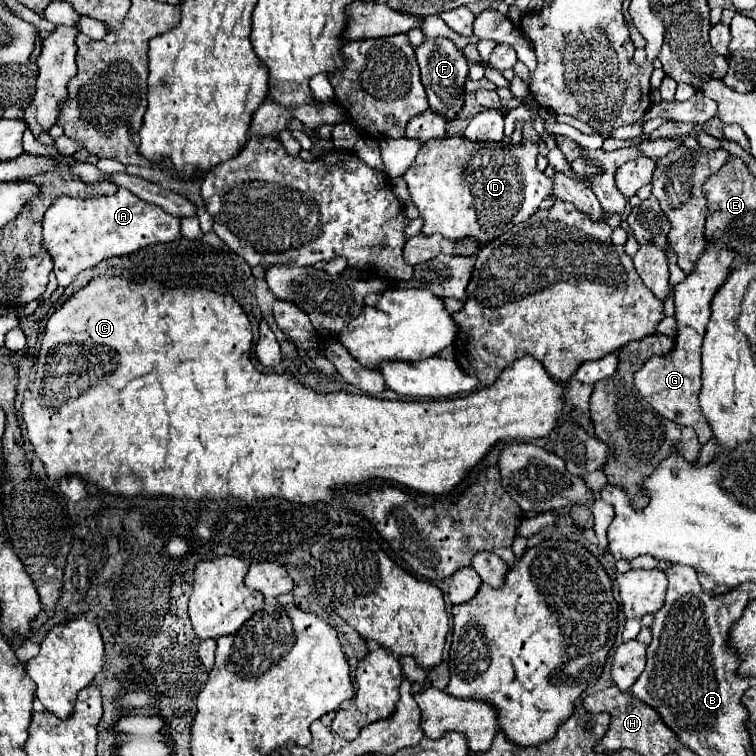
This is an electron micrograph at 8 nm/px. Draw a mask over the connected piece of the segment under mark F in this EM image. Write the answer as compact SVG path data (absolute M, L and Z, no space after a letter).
M428 38L422 46L416 48L416 58L422 72L422 84L428 94L430 110L444 116L446 120L456 118L456 114L464 106L464 84L468 80L468 60L456 48L456 44L448 38Z

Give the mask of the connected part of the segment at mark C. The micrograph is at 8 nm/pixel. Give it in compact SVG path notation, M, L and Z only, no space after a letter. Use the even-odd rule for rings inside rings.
M94 278L86 288L74 294L68 302L64 302L48 320L46 334L42 340L40 356L34 366L34 380L30 386L30 398L22 404L22 418L28 428L28 440L34 444L34 452L44 462L48 476L58 482L62 476L78 472L86 482L96 484L98 488L124 494L124 496L178 496L178 498L240 498L246 502L258 502L264 498L284 498L288 502L310 504L310 502L332 502L334 492L344 486L366 486L372 480L384 480L392 484L402 484L428 494L446 494L456 488L456 484L470 472L474 464L478 464L486 452L500 440L532 440L548 436L554 428L556 420L564 414L564 384L554 382L542 364L524 356L508 366L500 378L486 388L480 388L468 396L448 398L448 400L426 400L426 402L402 402L402 400L378 400L364 394L316 394L310 388L300 386L288 374L262 374L254 368L250 360L250 344L252 344L252 326L248 316L234 302L232 296L214 294L210 290L166 290L156 280L132 282L122 278Z

